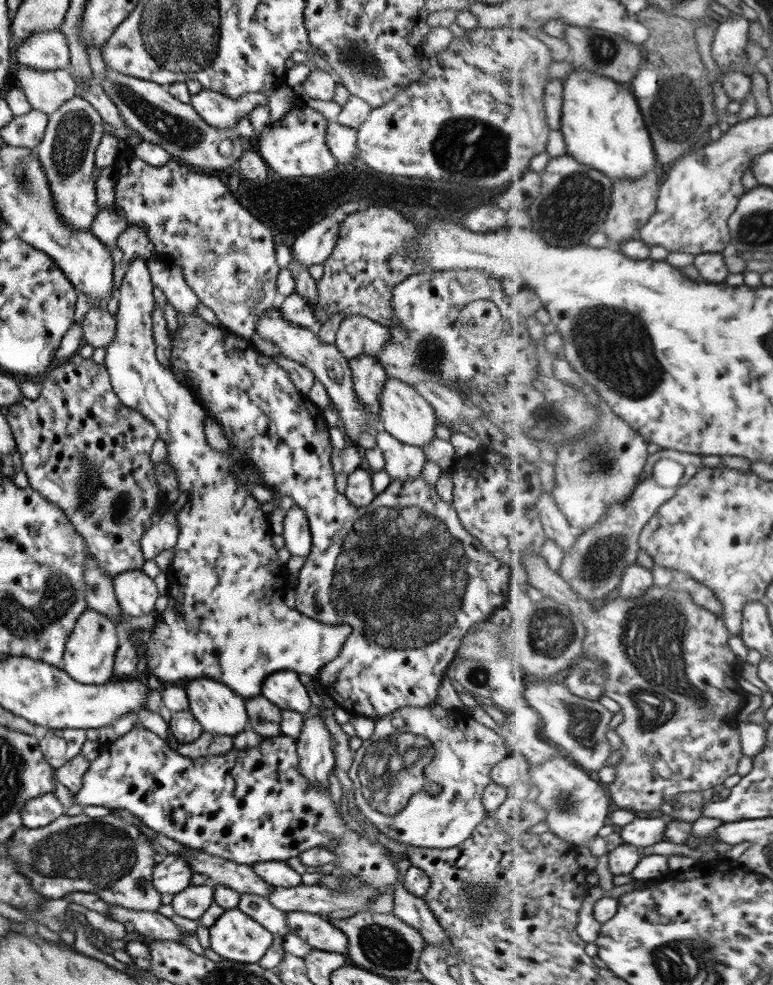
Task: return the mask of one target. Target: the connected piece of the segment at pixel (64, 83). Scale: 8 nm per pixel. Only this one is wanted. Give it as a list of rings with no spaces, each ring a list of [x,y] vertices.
[[[20,66],[14,84],[25,95],[33,110],[51,115],[75,95],[76,83],[66,69],[39,71]]]

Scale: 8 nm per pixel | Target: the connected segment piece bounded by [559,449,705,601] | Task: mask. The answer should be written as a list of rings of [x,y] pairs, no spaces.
[[[662,449],[650,455],[646,472],[642,474],[631,498],[615,504],[609,510],[607,518],[599,522],[599,526],[582,532],[578,541],[564,553],[559,573],[570,582],[570,587],[577,596],[586,601],[601,600],[621,586],[626,568],[638,562],[642,531],[658,510],[678,494],[679,489],[701,473],[705,468],[703,457],[671,449]]]

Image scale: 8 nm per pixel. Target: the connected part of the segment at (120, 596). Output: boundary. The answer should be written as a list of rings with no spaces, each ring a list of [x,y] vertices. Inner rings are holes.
[[[127,570],[112,577],[111,586],[117,606],[126,616],[143,616],[154,610],[159,597],[149,576],[140,570]]]

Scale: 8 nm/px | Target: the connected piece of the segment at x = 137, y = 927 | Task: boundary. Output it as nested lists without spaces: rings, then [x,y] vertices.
[[[108,904],[107,916],[117,922],[132,922],[135,935],[147,941],[156,939],[180,943],[180,927],[175,925],[169,917],[157,911],[129,910],[116,904]]]

